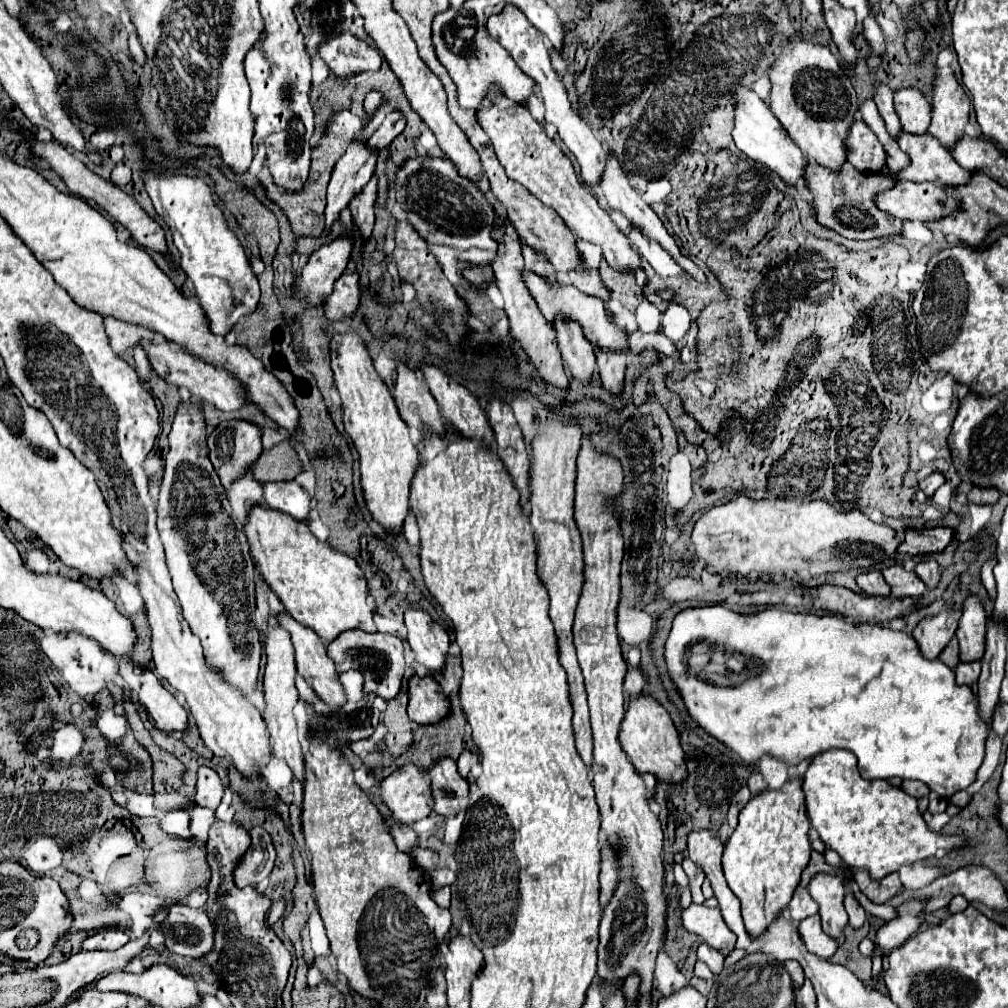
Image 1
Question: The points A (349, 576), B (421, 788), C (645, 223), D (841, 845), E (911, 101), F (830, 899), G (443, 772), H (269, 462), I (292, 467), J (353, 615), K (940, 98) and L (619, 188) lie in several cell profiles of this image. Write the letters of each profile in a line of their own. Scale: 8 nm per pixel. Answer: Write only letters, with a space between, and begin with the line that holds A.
A J
B
C L
D
E
F
G
H I
K

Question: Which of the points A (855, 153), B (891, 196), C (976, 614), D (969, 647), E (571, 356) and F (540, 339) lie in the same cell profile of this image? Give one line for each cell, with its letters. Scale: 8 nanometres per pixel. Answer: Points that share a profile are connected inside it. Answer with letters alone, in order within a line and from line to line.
A
B
C D
E
F

